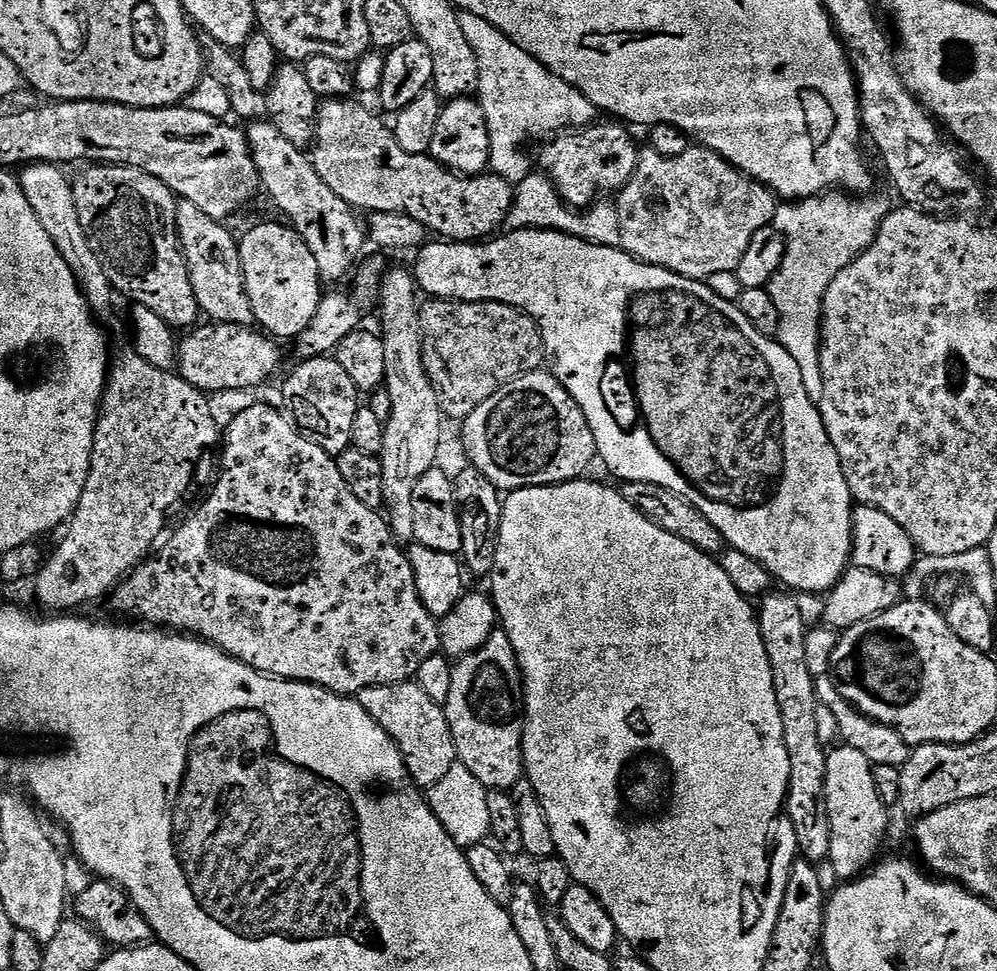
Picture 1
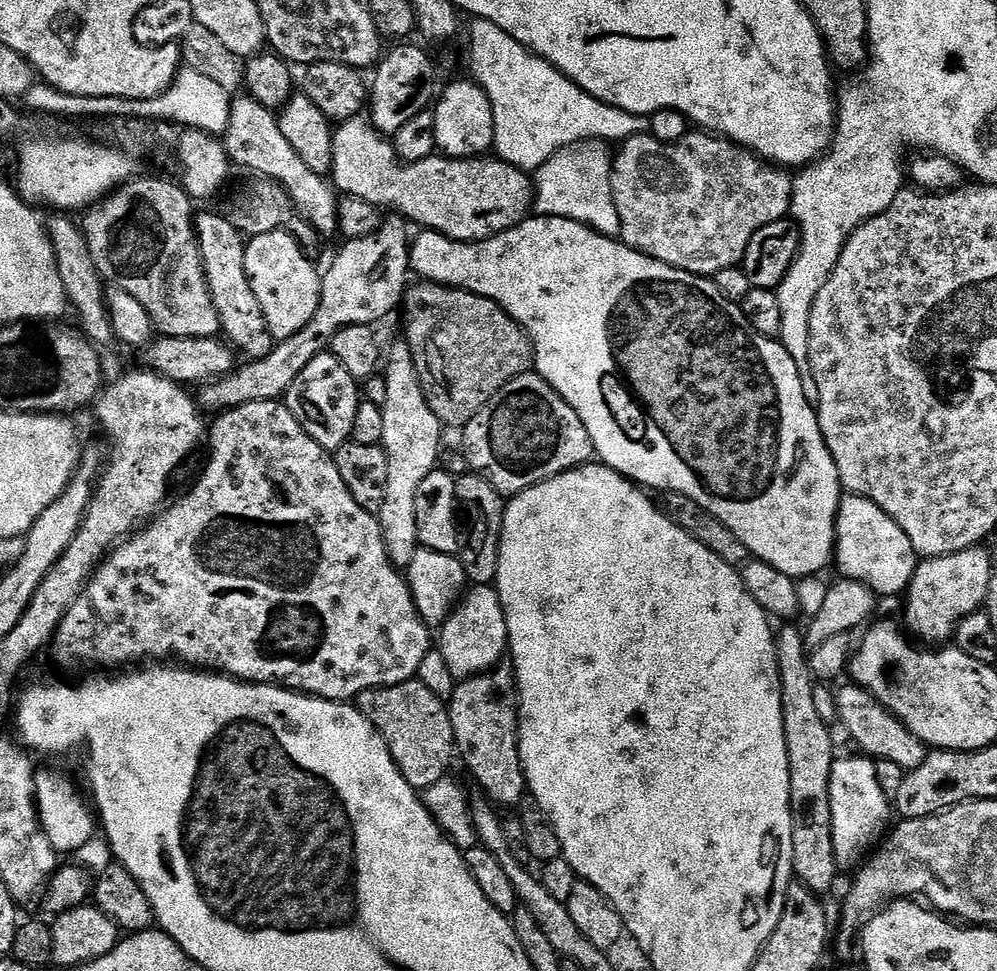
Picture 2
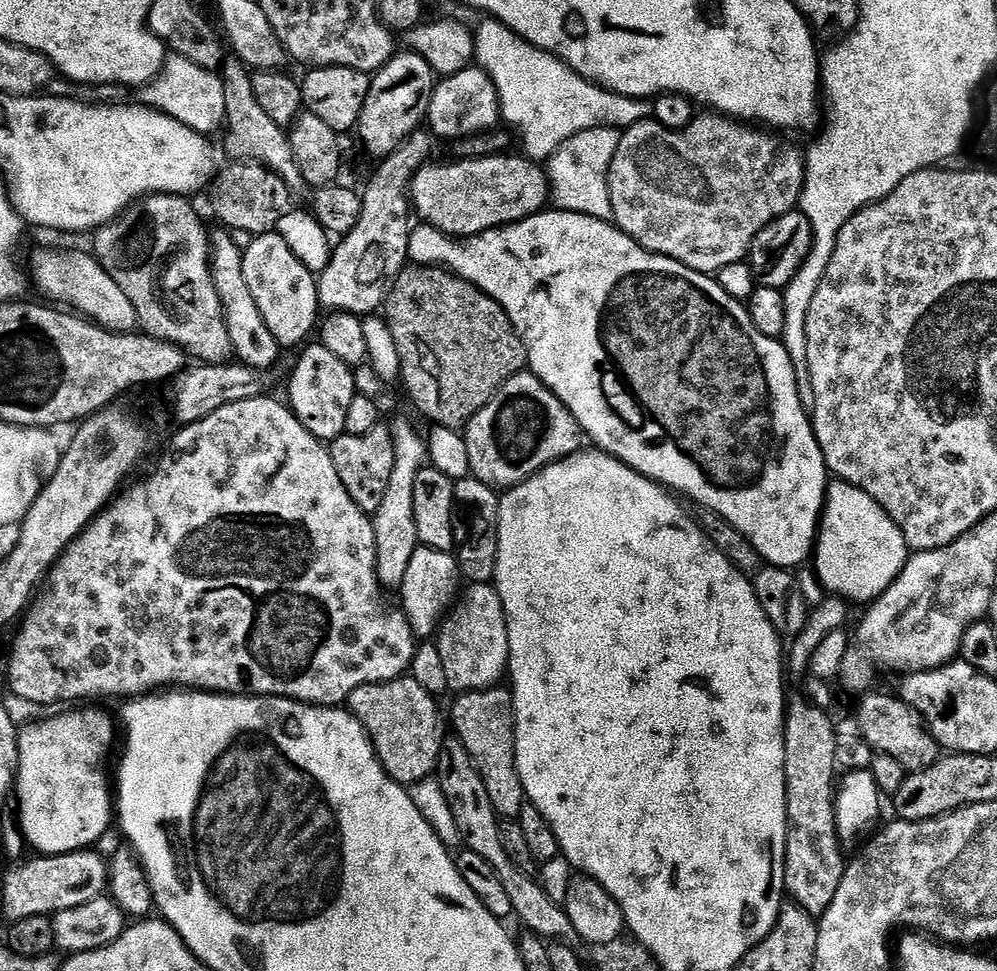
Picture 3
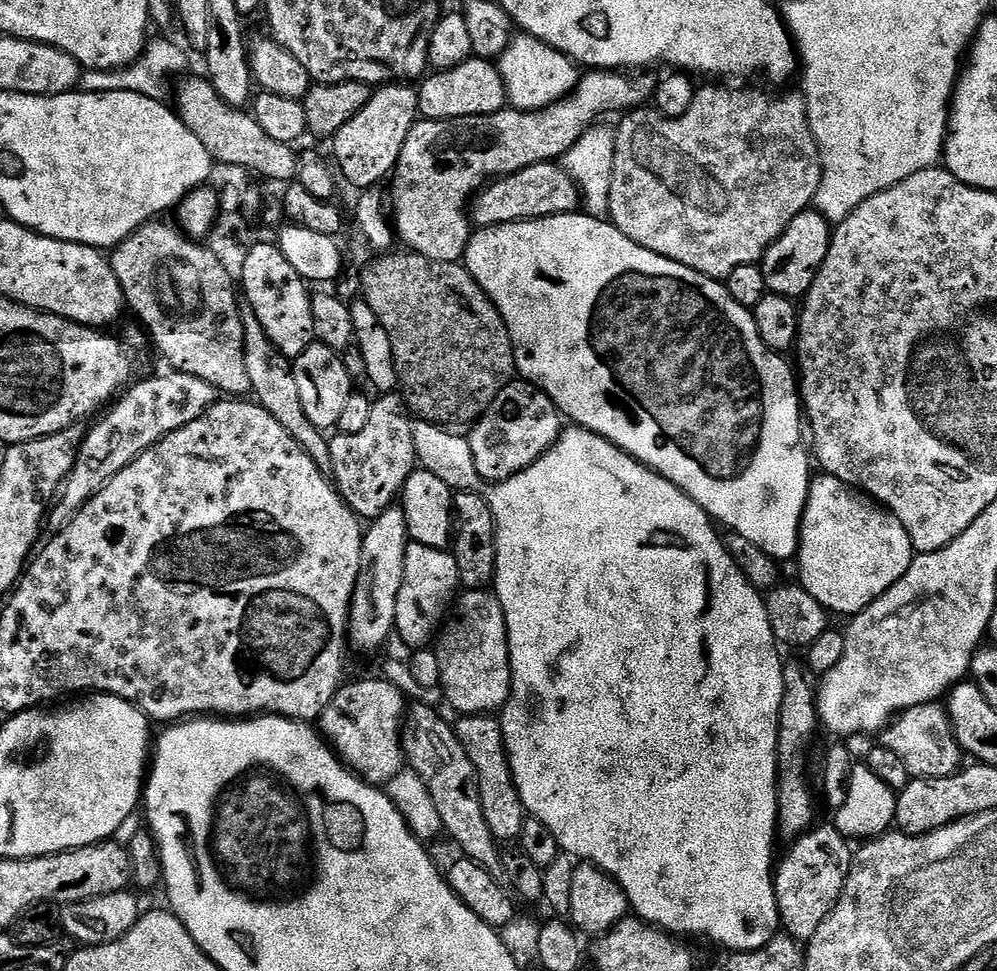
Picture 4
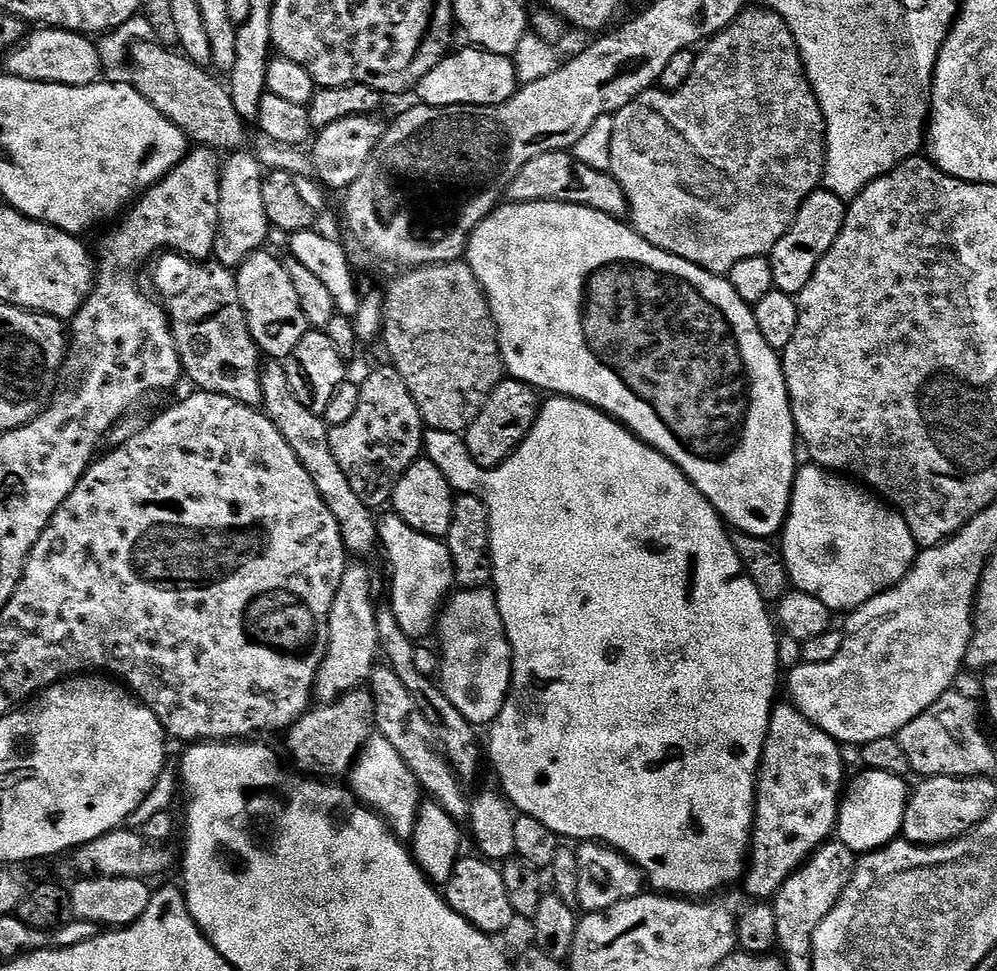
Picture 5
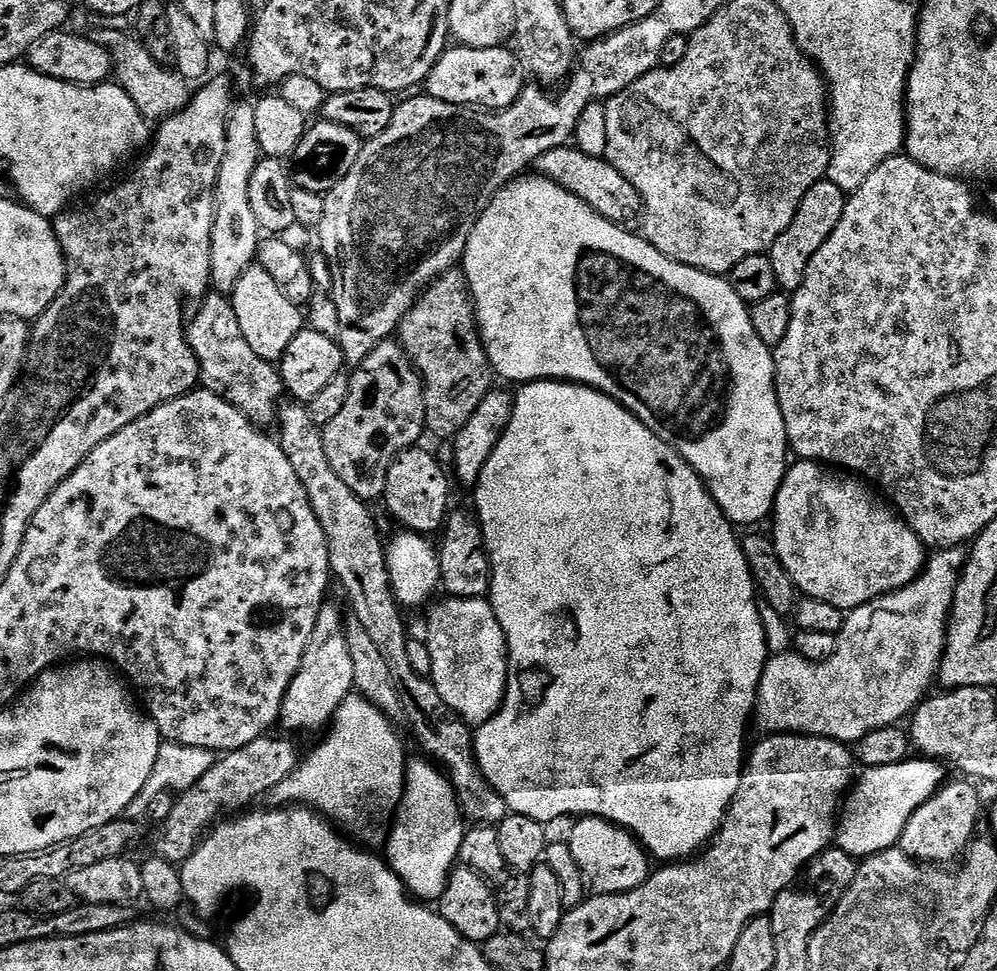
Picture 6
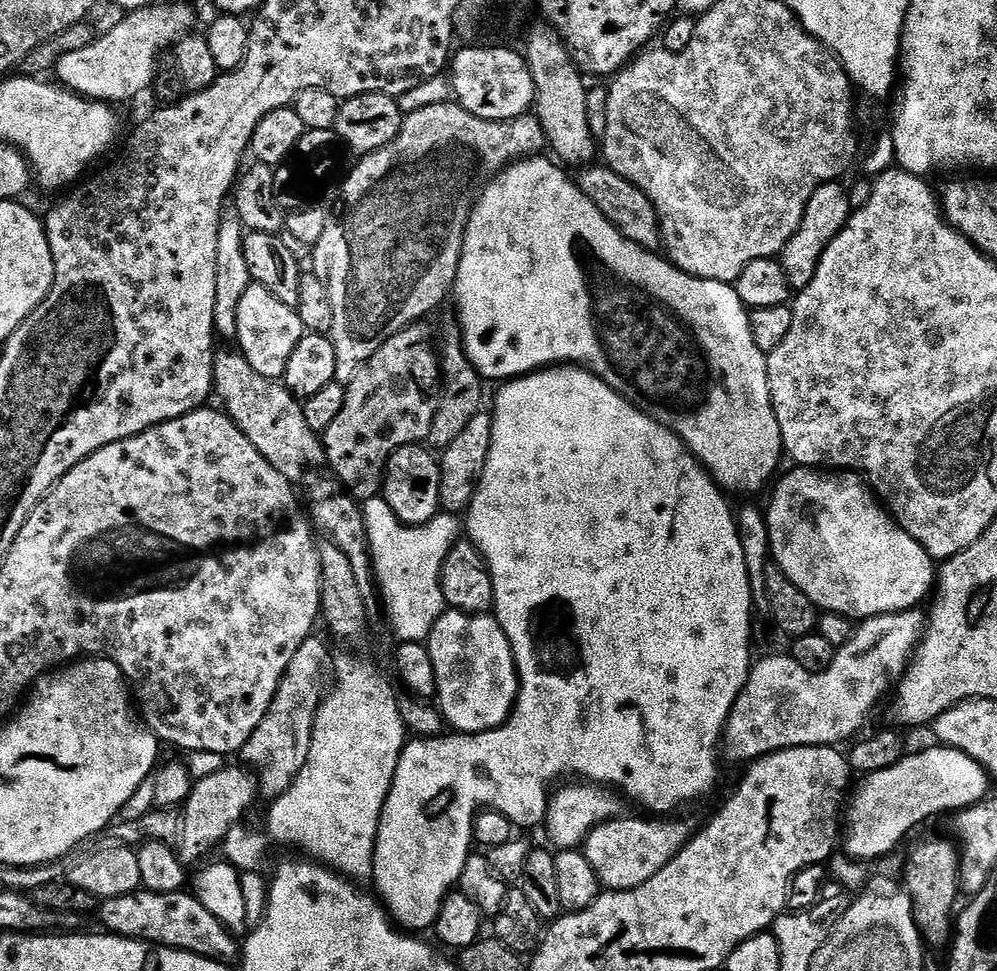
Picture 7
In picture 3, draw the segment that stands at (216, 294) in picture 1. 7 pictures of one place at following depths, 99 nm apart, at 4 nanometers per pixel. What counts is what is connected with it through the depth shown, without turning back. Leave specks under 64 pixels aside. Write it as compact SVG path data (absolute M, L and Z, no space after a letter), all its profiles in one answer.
M213 231L210 236L210 259L214 286L218 290L218 298L222 302L224 321L230 334L232 350L239 363L248 368L255 368L257 373L264 374L267 368L272 368L279 362L282 349L280 343L274 338L274 334L270 334L270 326L266 326L266 322L258 310L258 302L254 302L254 298L246 286L246 278L242 274L244 254L241 245L236 245L231 240L233 237L227 231L219 231Z

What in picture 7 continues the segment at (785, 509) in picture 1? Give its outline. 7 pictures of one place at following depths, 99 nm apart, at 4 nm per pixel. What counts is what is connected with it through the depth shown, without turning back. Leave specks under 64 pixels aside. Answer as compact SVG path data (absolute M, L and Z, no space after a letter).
M537 154L503 168L480 193L479 200L472 208L454 289L456 308L460 311L458 331L463 339L464 352L468 355L469 362L488 382L507 382L517 376L527 376L530 372L553 366L586 368L598 378L602 378L606 386L620 393L637 408L641 408L648 416L654 417L659 424L669 428L688 447L688 451L708 469L708 475L721 489L729 493L756 492L764 487L767 489L770 481L777 475L776 467L780 464L780 456L785 455L784 443L770 398L768 357L765 352L758 350L758 345L754 343L754 334L750 334L748 321L749 309L745 308L738 298L735 287L717 280L703 280L686 274L663 255L655 256L655 251L630 242L630 238L623 236L615 224L605 218L602 210L598 210L598 206L594 206L594 202L590 202L590 198L582 194L579 183L573 177L571 180L555 159L543 160L544 158L543 155Z

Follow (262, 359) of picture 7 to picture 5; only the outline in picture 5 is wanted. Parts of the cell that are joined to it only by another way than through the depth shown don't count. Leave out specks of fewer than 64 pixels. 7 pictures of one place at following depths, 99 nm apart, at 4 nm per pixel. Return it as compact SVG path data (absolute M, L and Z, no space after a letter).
M268 250L255 252L240 265L236 281L240 305L244 307L248 329L256 347L273 361L287 360L294 346L298 346L298 342L302 342L302 338L310 331L310 325L302 310L302 302L298 302L294 284L290 282L290 274L284 268L284 260L271 256Z

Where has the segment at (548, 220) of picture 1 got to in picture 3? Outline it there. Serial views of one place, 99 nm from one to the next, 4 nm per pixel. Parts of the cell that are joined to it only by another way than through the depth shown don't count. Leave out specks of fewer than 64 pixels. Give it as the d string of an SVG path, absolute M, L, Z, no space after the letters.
M595 128L574 134L546 162L550 200L559 211L586 214L599 220L612 220L612 203L608 175L618 150L621 129Z

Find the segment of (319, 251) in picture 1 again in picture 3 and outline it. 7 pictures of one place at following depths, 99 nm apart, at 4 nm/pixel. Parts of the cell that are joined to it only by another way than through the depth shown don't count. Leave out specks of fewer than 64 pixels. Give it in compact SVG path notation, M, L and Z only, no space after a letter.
M225 59L222 64L222 77L225 86L226 131L228 130L228 133L224 136L222 148L226 153L227 159L232 162L263 164L271 172L277 172L289 186L299 185L301 183L300 171L294 162L294 149L292 149L289 133L285 129L279 128L274 122L270 122L270 117L267 116L266 110L262 110L262 106L258 106L258 98L254 98L254 86L252 85L252 76L249 69L241 64L239 59L231 59Z

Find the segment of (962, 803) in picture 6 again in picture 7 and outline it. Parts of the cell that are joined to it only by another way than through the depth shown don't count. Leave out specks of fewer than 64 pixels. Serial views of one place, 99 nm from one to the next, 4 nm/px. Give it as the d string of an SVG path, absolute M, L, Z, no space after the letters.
M949 840L918 841L909 850L908 861L904 864L902 880L912 896L916 925L920 927L920 934L929 945L936 944L939 940L947 941L954 932L952 907L960 892L960 854L957 845Z

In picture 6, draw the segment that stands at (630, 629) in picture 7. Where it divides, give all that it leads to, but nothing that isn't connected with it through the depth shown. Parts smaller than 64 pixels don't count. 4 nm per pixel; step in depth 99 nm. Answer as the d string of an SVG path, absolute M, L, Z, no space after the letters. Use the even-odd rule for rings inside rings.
M533 380L525 383L521 388L524 389L520 393L517 391L514 396L512 420L508 423L508 428L498 442L494 454L486 462L480 480L474 485L474 492L476 492L474 512L480 525L484 528L484 546L489 560L492 561L490 603L508 643L508 666L510 669L508 691L504 693L504 703L500 705L499 712L495 716L491 716L485 724L479 725L474 732L476 763L480 765L480 775L487 778L490 786L494 786L494 790L498 790L498 794L502 794L502 798L508 804L509 813L534 818L539 824L545 826L551 825L551 820L560 820L563 816L572 816L571 818L597 816L602 820L608 820L611 824L618 825L620 828L625 828L627 832L631 832L640 841L640 845L644 847L644 851L653 861L687 861L689 858L703 853L704 849L715 840L717 832L724 824L724 818L732 804L732 799L738 794L740 776L744 772L746 763L744 739L748 736L748 720L750 724L756 710L756 692L760 688L764 668L770 659L768 636L764 633L764 620L760 617L761 605L758 603L758 589L755 580L752 578L750 566L746 562L741 537L739 535L736 537L737 529L732 521L725 516L724 511L716 505L715 498L708 491L707 484L700 479L700 475L669 444L662 442L662 438L658 438L658 434L654 434L654 430L647 428L635 414L627 412L617 400L611 400L605 392L600 392L596 388L588 388L584 384L573 384L566 380ZM423 759L407 761L404 796L400 800L398 819L391 825L388 834L386 859L392 872L398 874L417 901L436 902L446 890L448 877L457 867L459 860L456 859L460 852L462 856L466 817L453 781L431 759Z

